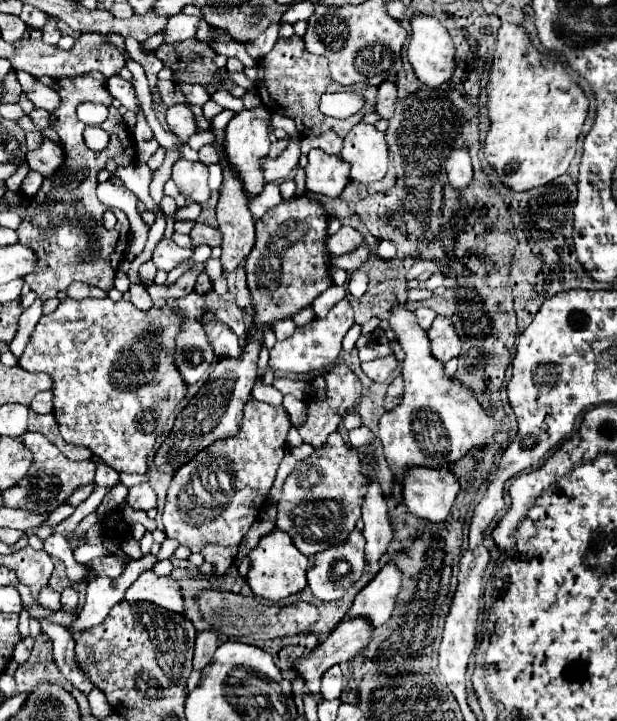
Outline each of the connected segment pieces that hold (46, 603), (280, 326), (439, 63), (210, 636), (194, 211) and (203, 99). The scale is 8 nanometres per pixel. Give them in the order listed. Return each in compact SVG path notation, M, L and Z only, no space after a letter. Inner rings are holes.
M44 587L44 591L40 593L38 601L40 601L42 607L46 607L46 609L50 609L50 611L54 611L54 613L62 609L62 605L60 605L60 595L58 595L56 591L52 591L50 587Z
M292 320L277 321L272 327L272 330L279 341L290 337L294 333L295 329L296 325Z
M414 15L410 25L412 25L412 39L408 47L408 59L414 67L416 77L426 87L442 87L444 83L448 83L448 79L454 75L454 69L456 69L456 57L454 57L456 47L452 43L452 37L436 17Z
M202 631L196 635L196 649L192 661L194 671L202 671L210 663L216 647L218 647L218 637L214 631Z
M193 203L189 206L178 208L175 213L174 219L176 221L179 221L179 220L196 221L196 219L198 218L198 216L201 213L201 210L202 210L201 205L199 205L197 203Z
M176 83L186 98L195 105L203 106L211 96L207 93L206 88L201 85L188 85L185 83Z

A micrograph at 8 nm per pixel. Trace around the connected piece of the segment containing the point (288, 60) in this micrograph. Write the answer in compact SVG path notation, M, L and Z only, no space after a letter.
M290 37L290 39L278 39L274 49L260 61L258 67L258 95L264 103L264 107L272 113L278 115L286 115L290 119L294 119L296 127L300 133L310 133L310 135L322 135L326 131L334 131L340 137L346 137L348 131L362 121L368 113L376 111L376 91L372 91L372 99L366 99L366 107L362 111L362 115L352 115L344 121L340 119L332 119L320 113L318 109L318 101L320 95L324 93L338 93L344 91L344 87L340 83L336 83L330 77L330 69L328 69L328 59L322 55L312 55L306 51L304 39L302 37Z

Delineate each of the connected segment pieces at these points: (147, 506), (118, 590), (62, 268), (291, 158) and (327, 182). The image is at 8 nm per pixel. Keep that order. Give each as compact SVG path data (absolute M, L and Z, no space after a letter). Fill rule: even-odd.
M146 483L146 485L138 485L138 487L132 487L128 497L126 497L126 503L132 507L132 509L138 509L138 511L150 511L156 507L156 493L152 491L152 487Z
M150 553L138 561L130 561L126 571L116 579L98 577L94 581L90 581L88 591L86 591L86 605L82 607L78 619L68 627L68 631L82 633L82 631L98 625L100 621L104 621L108 611L124 599L128 585L132 585L132 581L136 581L136 577L140 573L152 569L154 561L156 561L156 555Z
M86 73L80 77L64 77L60 79L60 85L64 87L60 91L62 103L60 107L50 113L50 127L60 135L66 163L60 173L54 173L50 179L44 179L40 191L32 199L32 205L28 207L28 217L24 217L22 225L18 227L20 243L28 245L30 249L36 249L40 255L40 269L32 275L28 275L24 281L30 285L30 289L38 295L40 301L46 301L50 297L56 297L60 291L66 291L70 283L82 281L92 287L100 287L104 291L110 291L114 285L114 275L118 265L124 261L124 251L128 245L128 223L126 215L120 209L114 209L114 215L118 217L118 223L114 229L102 227L102 215L108 211L106 205L102 205L94 193L98 181L96 175L100 169L104 169L108 159L114 159L118 165L130 165L136 157L136 147L130 137L128 127L122 121L122 115L114 113L104 123L102 129L110 135L108 147L102 151L92 151L84 143L84 129L86 125L76 119L76 95L82 95L86 101L104 103L106 107L112 105L112 97L102 87L104 75L102 73Z
M290 139L286 151L282 151L276 159L264 157L260 161L264 181L272 183L272 181L280 181L280 179L290 177L294 167L298 167L298 159L300 159L300 143L296 139Z
M320 149L308 153L306 167L306 189L316 195L338 197L348 185L350 165L340 159L340 155L330 155Z

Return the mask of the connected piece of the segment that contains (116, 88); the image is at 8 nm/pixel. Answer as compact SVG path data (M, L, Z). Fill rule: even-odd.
M118 75L106 77L106 79L108 79L108 83L104 85L106 91L112 93L112 97L118 99L124 107L128 107L130 111L136 111L136 95L134 95L132 85L130 85L126 79L118 77Z

